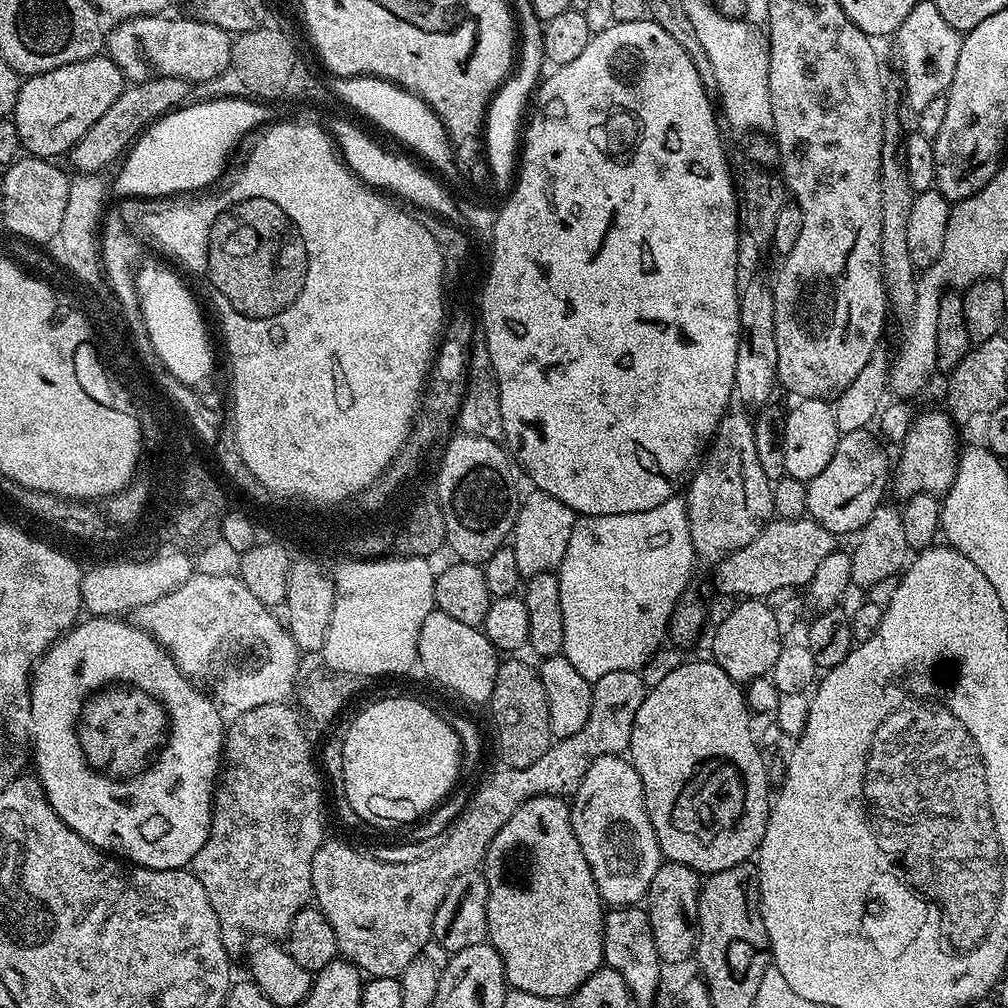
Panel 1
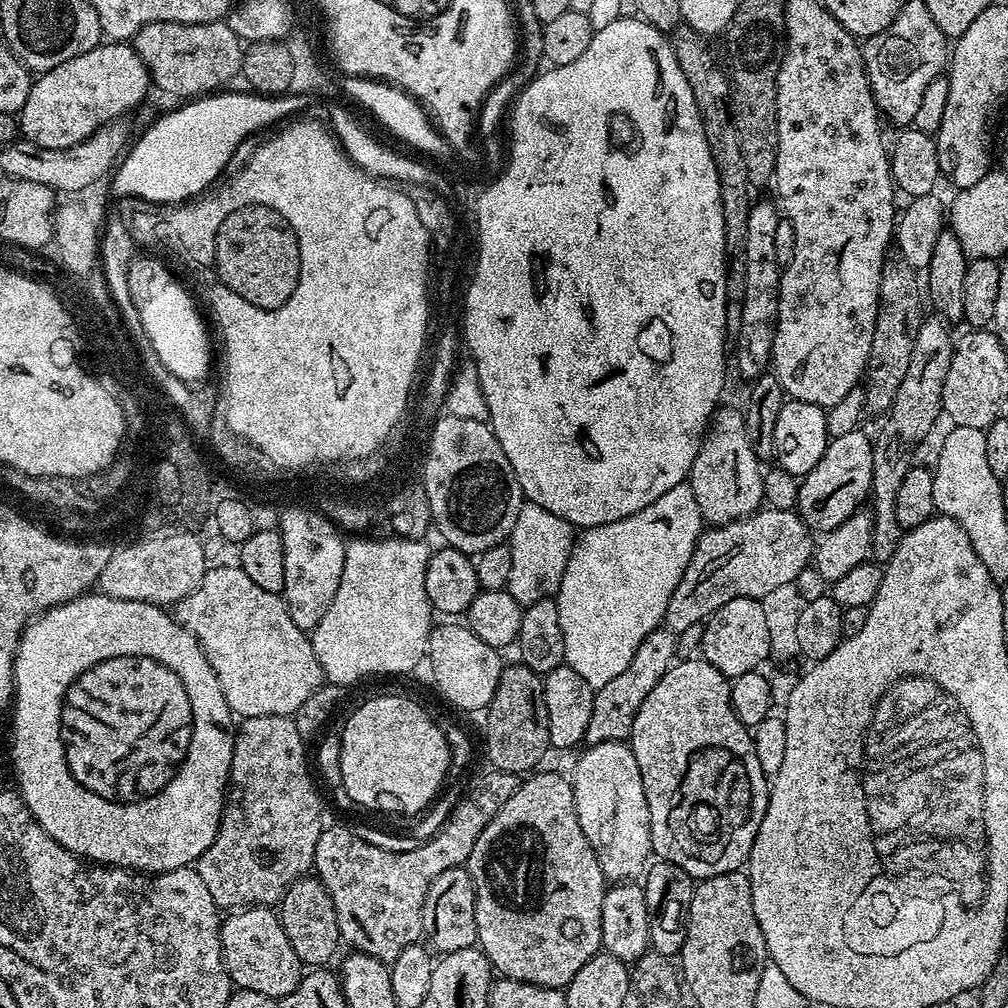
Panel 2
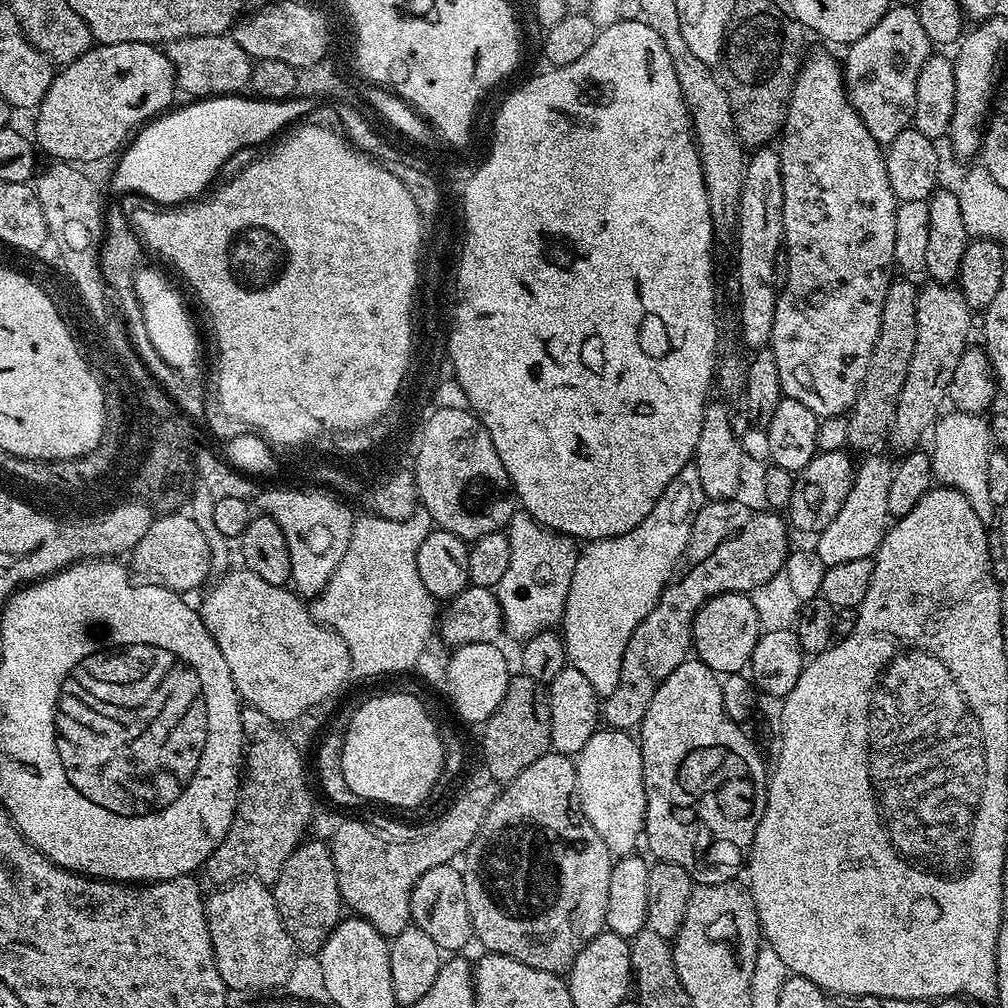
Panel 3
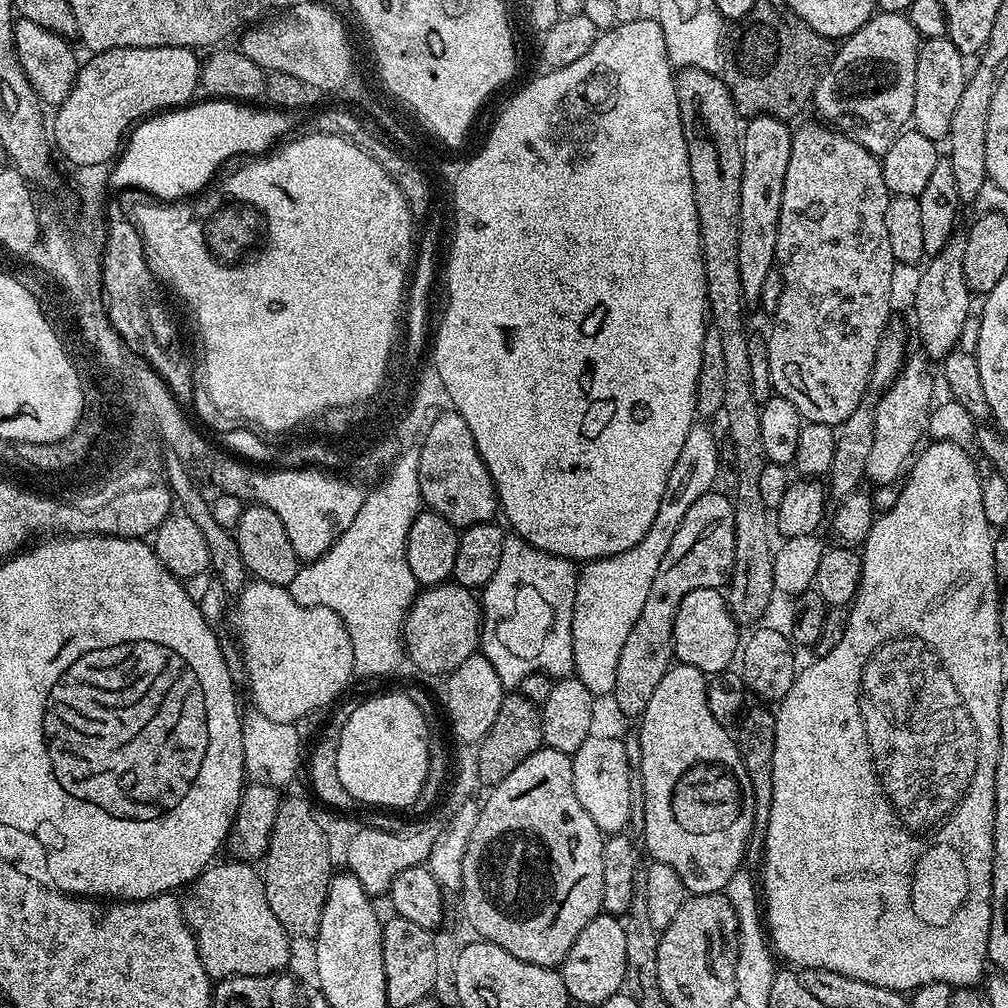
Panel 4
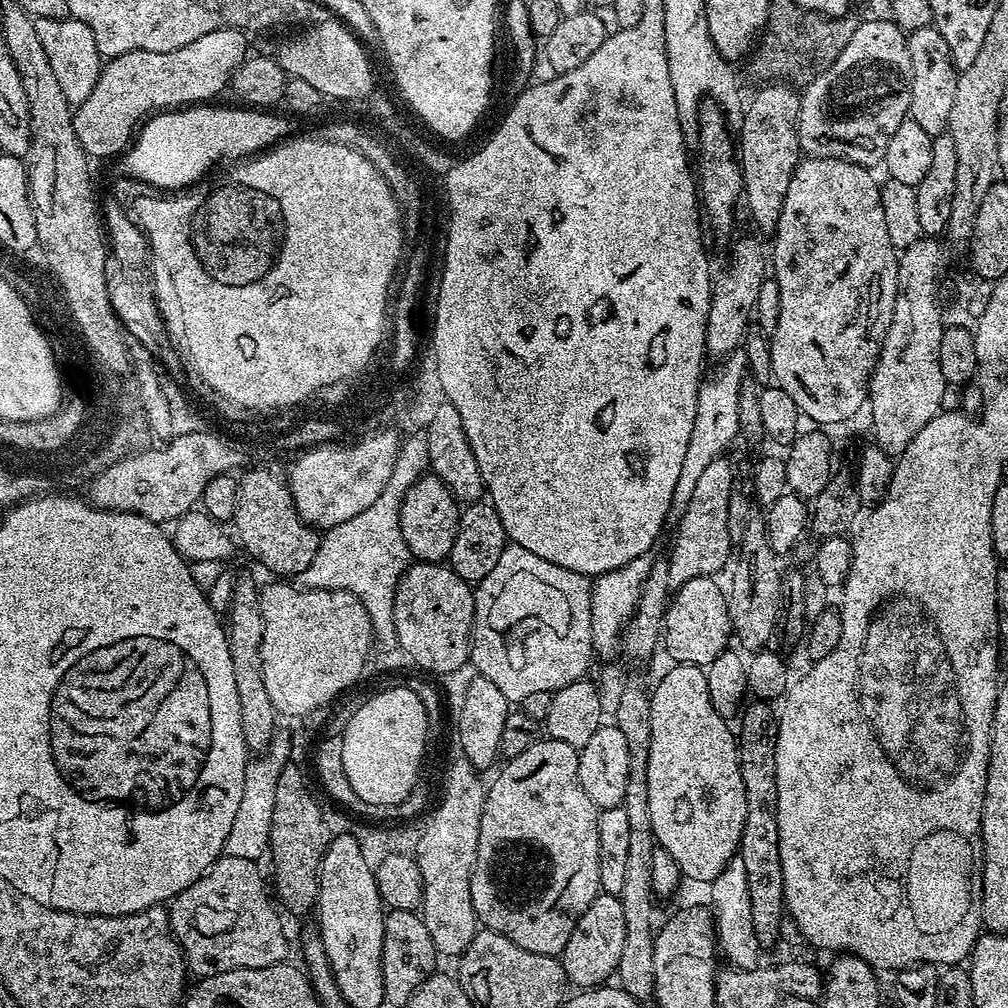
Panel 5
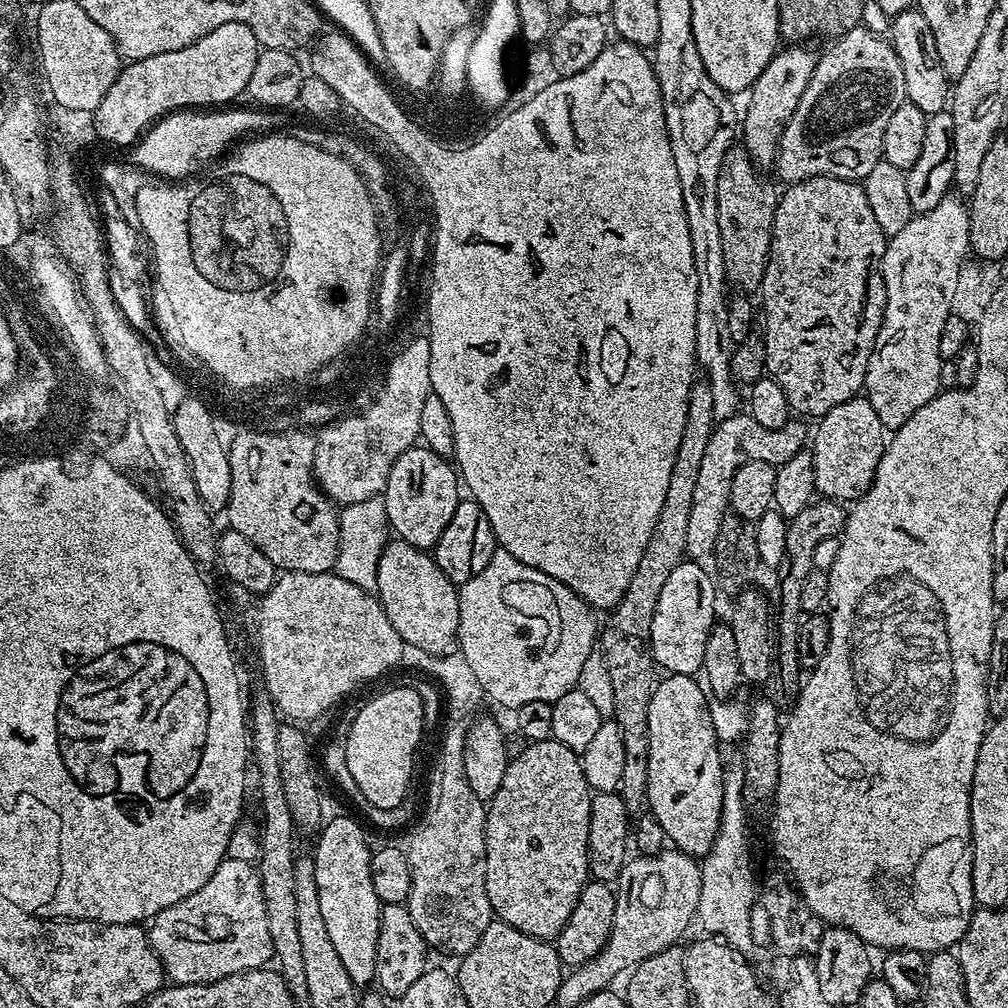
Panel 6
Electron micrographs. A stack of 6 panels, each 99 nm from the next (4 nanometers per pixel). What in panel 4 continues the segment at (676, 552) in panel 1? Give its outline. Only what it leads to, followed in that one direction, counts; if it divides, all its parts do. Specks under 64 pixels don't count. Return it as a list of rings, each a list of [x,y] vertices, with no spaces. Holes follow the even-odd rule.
[[[697,423],[686,434],[686,442],[682,442],[682,454],[678,454],[678,462],[674,462],[674,470],[670,470],[666,490],[662,494],[662,502],[658,506],[658,514],[654,514],[654,522],[650,522],[650,530],[638,542],[638,546],[630,546],[622,554],[608,556],[604,560],[585,563],[576,577],[576,597],[574,598],[574,622],[572,623],[572,641],[574,642],[574,676],[584,683],[593,697],[600,698],[613,691],[618,678],[618,658],[622,658],[622,646],[630,630],[634,630],[634,622],[638,622],[638,614],[642,614],[642,606],[646,606],[646,594],[650,594],[650,585],[662,566],[662,558],[666,558],[666,550],[670,550],[670,542],[674,542],[674,534],[678,534],[678,526],[682,526],[682,518],[702,494],[713,491],[716,475],[720,472],[720,444],[716,436],[706,425]]]

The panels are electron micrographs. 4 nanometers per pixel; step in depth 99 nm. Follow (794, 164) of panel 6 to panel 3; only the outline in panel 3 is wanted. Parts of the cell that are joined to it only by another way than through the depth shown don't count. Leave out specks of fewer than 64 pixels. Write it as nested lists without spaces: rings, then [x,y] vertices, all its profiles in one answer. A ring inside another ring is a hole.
[[[893,6],[874,30],[847,45],[846,52],[848,57],[843,57],[842,67],[850,102],[854,110],[858,110],[862,122],[866,122],[866,130],[874,134],[881,146],[887,146],[911,125],[918,74],[922,71],[922,62],[933,55],[934,45],[926,38],[926,30],[922,30],[915,7]]]

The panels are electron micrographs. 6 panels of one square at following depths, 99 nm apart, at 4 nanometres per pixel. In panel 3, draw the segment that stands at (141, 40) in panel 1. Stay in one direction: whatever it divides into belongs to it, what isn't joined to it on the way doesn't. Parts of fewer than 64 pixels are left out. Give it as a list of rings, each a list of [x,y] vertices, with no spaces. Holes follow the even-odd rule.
[[[231,35],[191,36],[173,40],[167,45],[168,59],[176,69],[176,83],[179,91],[185,92],[188,98],[211,98],[239,93],[249,87],[252,79],[254,60]]]

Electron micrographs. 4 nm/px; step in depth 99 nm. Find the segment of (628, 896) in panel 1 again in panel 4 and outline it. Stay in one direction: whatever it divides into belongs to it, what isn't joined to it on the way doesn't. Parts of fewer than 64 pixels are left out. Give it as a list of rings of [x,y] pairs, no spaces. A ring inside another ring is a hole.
[[[593,734],[582,742],[582,746],[572,756],[572,773],[574,774],[574,794],[578,794],[578,802],[594,818],[594,822],[605,834],[620,834],[632,820],[632,778],[634,775],[633,765],[628,763],[628,755],[624,749],[624,740],[615,740],[612,736],[599,736]]]

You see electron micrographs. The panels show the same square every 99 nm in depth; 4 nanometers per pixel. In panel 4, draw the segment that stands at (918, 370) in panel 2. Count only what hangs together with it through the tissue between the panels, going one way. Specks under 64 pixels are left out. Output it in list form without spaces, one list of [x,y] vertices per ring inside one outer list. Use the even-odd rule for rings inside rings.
[[[957,230],[953,232],[946,242],[946,246],[942,246],[942,250],[935,253],[919,269],[921,272],[920,277],[916,280],[916,293],[912,296],[912,308],[916,311],[916,328],[914,324],[914,332],[915,335],[916,332],[920,335],[920,344],[924,347],[922,352],[925,357],[933,358],[932,356],[937,356],[937,358],[943,358],[948,356],[959,345],[956,343],[959,342],[960,335],[964,332],[964,323],[968,320],[968,311],[971,310],[972,300],[974,300],[973,293],[969,292],[966,286],[966,274],[962,274],[962,258],[966,255],[967,237],[967,231]]]

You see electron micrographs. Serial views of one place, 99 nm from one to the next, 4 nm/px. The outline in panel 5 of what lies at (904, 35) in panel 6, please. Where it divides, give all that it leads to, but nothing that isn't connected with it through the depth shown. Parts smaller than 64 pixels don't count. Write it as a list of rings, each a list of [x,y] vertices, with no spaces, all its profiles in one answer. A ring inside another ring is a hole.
[[[934,26],[907,33],[910,50],[910,106],[908,115],[926,134],[939,136],[947,129],[950,109],[954,106],[954,90],[958,69],[950,58],[950,46]]]

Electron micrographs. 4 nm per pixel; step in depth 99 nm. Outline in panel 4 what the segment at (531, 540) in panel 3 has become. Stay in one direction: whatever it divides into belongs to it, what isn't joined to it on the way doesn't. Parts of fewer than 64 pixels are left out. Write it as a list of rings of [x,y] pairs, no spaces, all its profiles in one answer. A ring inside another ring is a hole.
[[[505,535],[498,570],[482,589],[479,647],[479,651],[498,670],[498,678],[504,683],[505,689],[515,689],[524,678],[535,672],[545,672],[553,678],[564,678],[575,669],[572,623],[577,575],[578,568],[573,561],[538,550],[521,536]]]

